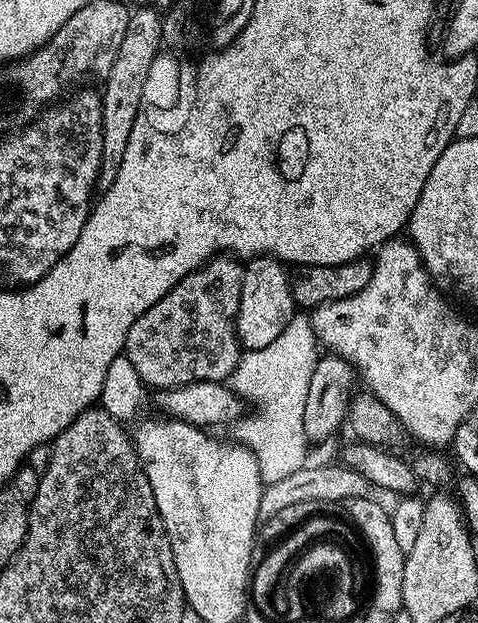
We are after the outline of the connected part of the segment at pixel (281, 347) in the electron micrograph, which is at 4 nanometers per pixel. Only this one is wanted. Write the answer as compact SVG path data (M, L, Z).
M299 310L289 326L285 326L285 330L281 330L281 334L277 334L269 346L244 351L229 377L232 390L250 407L251 404L255 407L255 412L248 411L235 421L233 431L234 439L245 445L257 458L264 485L301 470L309 462L305 398L309 394L309 378L313 378L320 355L321 345L315 339L311 317L306 311Z

